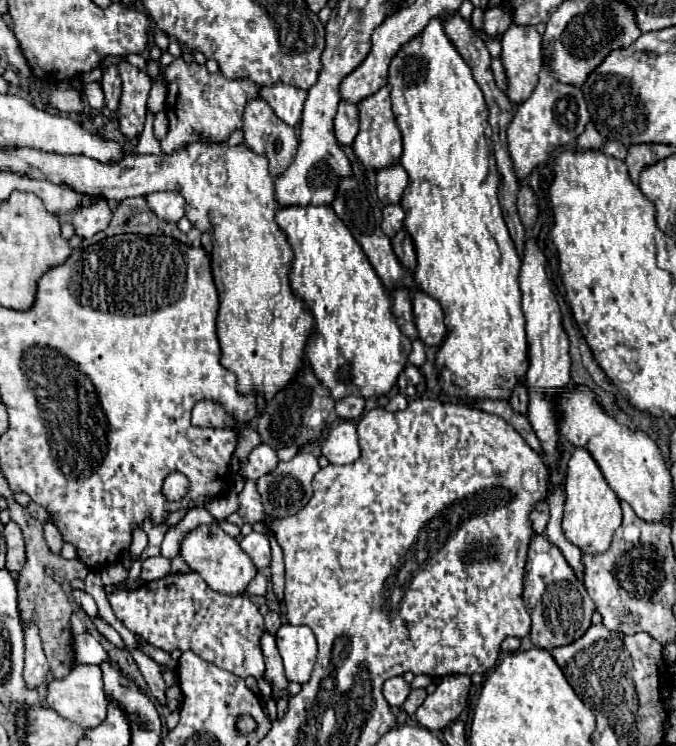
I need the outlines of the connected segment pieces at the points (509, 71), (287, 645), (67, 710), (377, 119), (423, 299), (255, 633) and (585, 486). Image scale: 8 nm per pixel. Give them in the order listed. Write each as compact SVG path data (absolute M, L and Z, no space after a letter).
M512 24L504 38L502 38L502 66L508 78L508 90L506 96L514 102L514 104L522 104L522 100L526 100L526 96L530 96L530 92L536 88L538 84L538 72L542 70L542 36L536 32L534 26L516 26Z
M284 624L276 634L276 644L284 660L286 678L298 684L308 682L318 652L312 630L308 626Z
M76 664L72 672L60 680L52 680L48 684L48 706L56 710L60 716L66 720L76 722L84 730L96 728L104 718L108 710L108 698L104 694L102 686L102 670L98 666L88 666L88 664Z
M386 84L376 94L366 96L358 106L360 106L360 130L358 130L358 136L354 138L354 144L352 144L356 158L368 170L388 168L390 164L396 164L402 154L402 134L400 134L400 130L396 126L396 118L392 114L390 86Z
M414 290L412 310L414 310L414 324L418 330L418 338L426 346L438 346L446 336L446 324L440 304L432 296Z
M196 572L168 574L142 584L136 590L118 590L108 594L118 620L144 642L166 652L194 650L202 660L214 662L232 674L264 676L264 658L260 638L264 618L258 606L246 596L224 596L206 586Z
M576 448L568 460L566 470L566 502L562 530L566 538L582 550L582 554L602 554L610 548L614 530L622 524L622 510L618 496L606 484L596 460L588 450Z

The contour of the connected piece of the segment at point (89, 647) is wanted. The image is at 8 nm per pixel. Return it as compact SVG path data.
M88 632L74 636L74 644L76 644L76 662L94 662L94 664L102 664L108 660L106 650L100 646L100 642L96 642L96 638Z

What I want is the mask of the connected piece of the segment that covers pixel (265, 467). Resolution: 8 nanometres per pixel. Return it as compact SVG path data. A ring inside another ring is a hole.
M258 444L256 448L252 448L250 456L240 464L238 472L244 476L244 480L258 480L260 476L274 470L276 464L278 464L276 450L272 450L268 444Z

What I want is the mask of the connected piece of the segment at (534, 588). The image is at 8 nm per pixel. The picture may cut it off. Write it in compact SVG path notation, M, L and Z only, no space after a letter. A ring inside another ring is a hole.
M534 536L530 542L530 550L528 550L528 564L526 564L526 576L528 582L524 584L522 590L522 600L528 608L528 614L532 618L532 634L544 634L544 630L548 628L554 636L554 640L532 640L534 646L544 648L544 650L552 650L558 646L566 646L572 644L574 640L582 638L586 634L586 630L592 624L592 614L594 614L594 602L586 592L586 586L582 584L582 580L574 574L574 570L570 568L570 564L566 562L566 558L562 556L562 552L550 544L546 540L546 536ZM540 554L548 554L554 560L554 566L550 572L532 572L532 560ZM536 580L542 580L544 588L540 588L540 584ZM538 628L538 630L536 630Z

